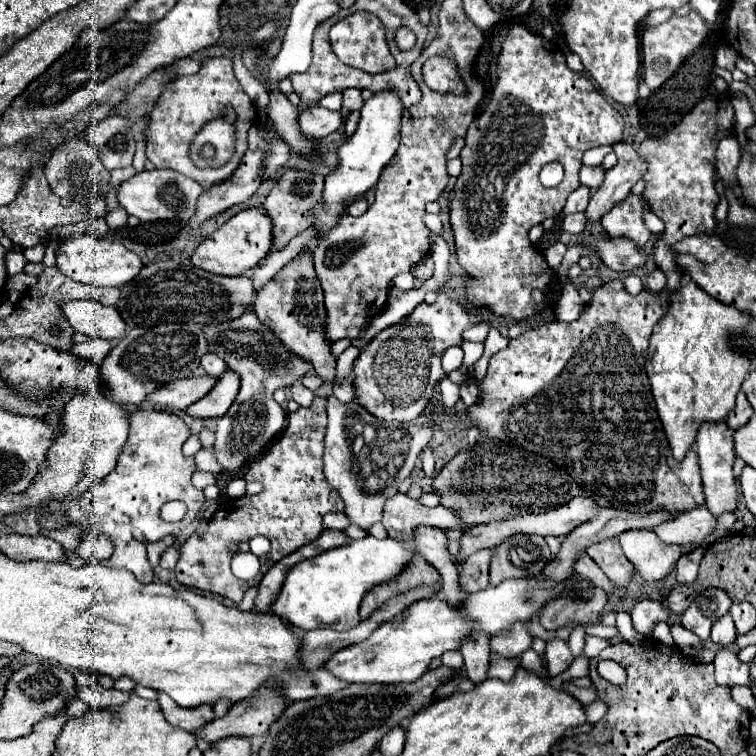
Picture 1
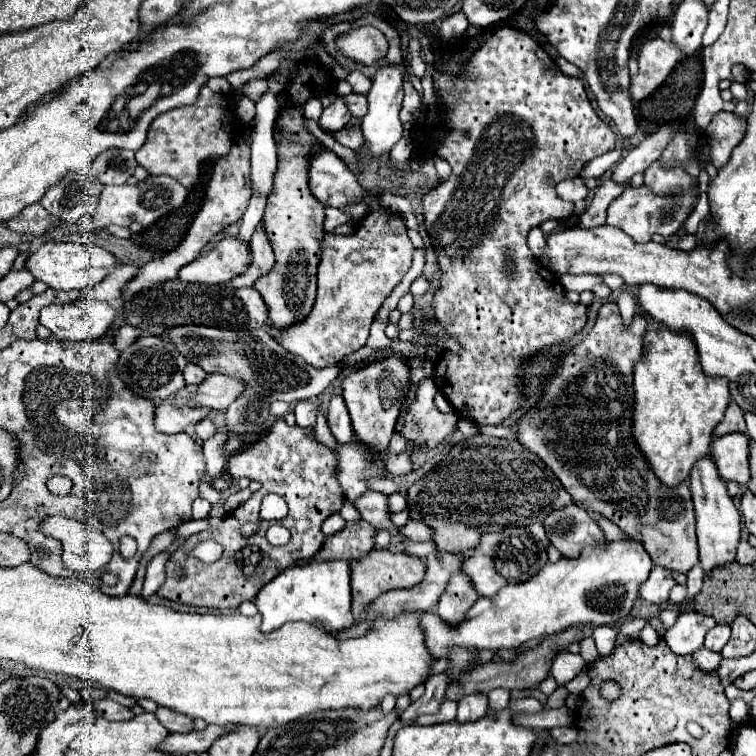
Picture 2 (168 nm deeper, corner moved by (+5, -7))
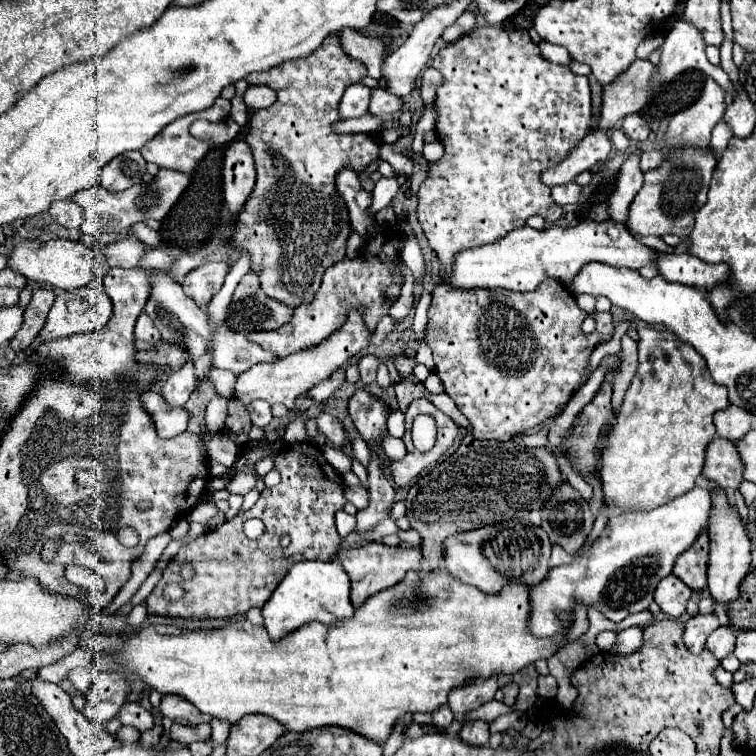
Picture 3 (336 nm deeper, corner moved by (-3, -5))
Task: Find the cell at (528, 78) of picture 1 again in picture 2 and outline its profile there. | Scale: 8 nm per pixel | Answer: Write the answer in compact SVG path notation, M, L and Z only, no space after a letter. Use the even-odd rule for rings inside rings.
M502 27L492 37L488 37L488 41L470 59L470 65L464 69L462 77L454 77L454 75L444 73L444 71L434 71L432 77L434 77L434 89L438 91L438 95L442 97L442 103L446 107L448 125L450 125L450 133L446 135L444 143L438 149L438 157L442 157L442 159L446 159L450 163L452 175L448 177L448 181L442 181L436 189L432 189L432 191L428 191L424 195L424 199L422 199L422 211L424 211L424 217L426 217L426 229L428 229L428 235L432 239L432 247L436 249L436 257L438 257L438 263L440 263L440 269L442 269L440 289L434 295L436 317L446 327L446 331L450 335L454 335L460 341L460 345L462 345L460 353L446 351L446 353L440 355L440 359L436 363L436 369L434 369L434 383L440 389L440 393L452 403L452 407L456 411L466 411L466 413L462 413L464 417L470 417L470 419L474 419L478 423L484 423L484 425L498 425L522 403L522 393L520 393L520 361L524 357L530 357L530 355L534 355L534 353L538 353L538 351L542 351L546 347L550 347L552 343L562 343L562 341L570 339L576 331L580 331L584 327L586 313L588 313L582 303L574 305L574 303L570 303L566 299L564 287L560 285L560 277L556 273L552 273L544 265L538 265L538 261L532 257L532 253L530 253L530 249L526 245L526 235L528 235L528 231L532 227L538 227L538 225L542 225L548 219L564 219L564 217L572 215L574 203L568 203L568 201L560 199L556 195L556 187L554 185L564 181L564 179L574 179L582 171L584 163L588 163L590 159L594 159L594 157L614 149L616 133L592 109L582 81L578 77L564 75L558 69L558 65L550 59L550 55L532 37L528 37L526 33L516 31L512 27ZM508 249L514 253L514 257L512 257L512 261L514 261L512 269L514 271L506 271L506 267L508 267L506 265L506 261L508 261L508 257L506 257Z

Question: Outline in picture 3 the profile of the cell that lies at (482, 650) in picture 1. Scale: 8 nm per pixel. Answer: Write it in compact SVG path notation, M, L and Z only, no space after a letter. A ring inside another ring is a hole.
M468 721L462 725L462 731L458 733L460 741L468 741L470 745L486 745L488 743L488 723L484 721Z

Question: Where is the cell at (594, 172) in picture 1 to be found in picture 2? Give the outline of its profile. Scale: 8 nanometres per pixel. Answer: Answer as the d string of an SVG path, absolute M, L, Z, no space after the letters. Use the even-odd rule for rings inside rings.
M576 177L576 179L570 179L570 181L558 183L556 185L556 191L566 201L580 201L580 199L586 199L586 195L588 195L588 187L584 185L584 179L582 177Z

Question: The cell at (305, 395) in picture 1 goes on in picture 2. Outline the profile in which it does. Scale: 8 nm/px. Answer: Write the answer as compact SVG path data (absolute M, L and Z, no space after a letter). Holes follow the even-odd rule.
M300 401L294 405L296 423L300 427L314 427L316 425L316 405L314 401Z

